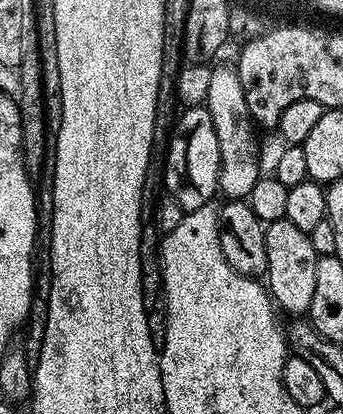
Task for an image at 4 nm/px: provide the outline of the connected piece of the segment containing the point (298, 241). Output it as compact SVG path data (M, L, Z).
M286 218L274 220L265 228L265 254L267 270L265 284L271 293L272 301L280 313L288 312L291 318L307 316L309 302L313 302L315 272L319 256L313 250L313 242L308 233L297 230L293 222Z

